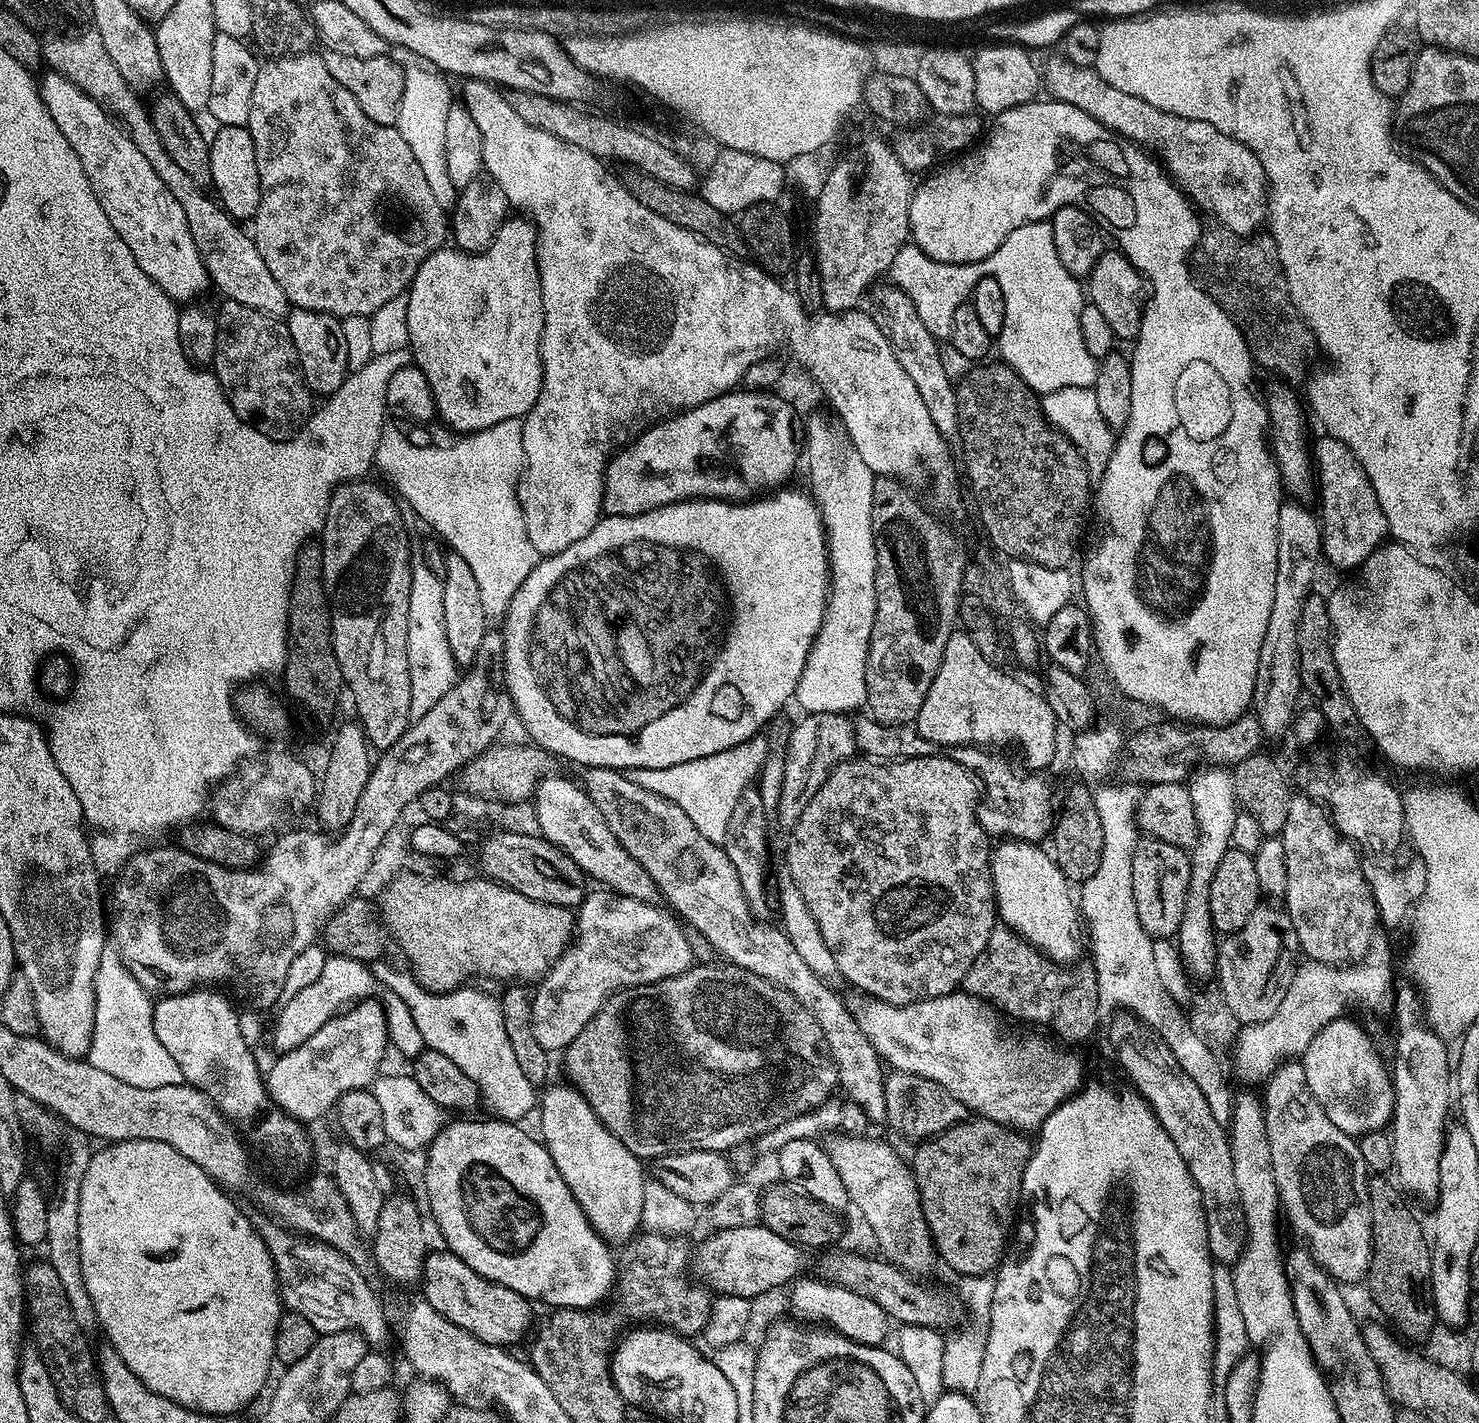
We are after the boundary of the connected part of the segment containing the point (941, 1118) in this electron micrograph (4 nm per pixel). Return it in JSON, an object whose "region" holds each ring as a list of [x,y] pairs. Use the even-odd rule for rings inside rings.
{"region":[[[889,1071],[884,1077],[884,1093],[886,1124],[889,1124],[898,1135],[905,1136],[908,1140],[916,1140],[915,1142],[933,1139],[961,1120],[969,1119],[970,1116],[968,1107],[958,1102],[954,1094],[926,1078],[909,1072]]]}

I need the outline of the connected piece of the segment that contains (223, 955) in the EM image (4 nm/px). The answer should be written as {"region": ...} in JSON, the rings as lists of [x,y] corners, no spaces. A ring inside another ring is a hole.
{"region":[[[477,662],[467,669],[468,672],[459,677],[456,683],[438,702],[431,706],[426,714],[415,717],[409,723],[408,728],[394,742],[394,746],[383,749],[379,753],[378,759],[373,763],[372,773],[366,782],[366,790],[362,790],[362,798],[358,798],[358,806],[350,818],[350,822],[335,838],[329,838],[327,835],[316,832],[284,832],[281,831],[280,837],[276,840],[276,845],[272,849],[267,849],[266,855],[259,861],[258,866],[251,868],[223,868],[221,864],[206,862],[194,854],[185,852],[179,846],[173,848],[160,848],[164,846],[152,846],[143,852],[136,853],[118,873],[116,884],[116,917],[110,920],[110,940],[116,943],[115,951],[118,953],[125,968],[134,974],[134,978],[150,994],[163,994],[164,996],[174,996],[178,992],[190,992],[201,986],[223,986],[225,989],[233,988],[244,1000],[249,1000],[249,1005],[262,1006],[258,1004],[272,1004],[280,996],[280,991],[284,988],[284,979],[288,976],[288,971],[292,968],[292,959],[300,956],[312,943],[317,943],[318,937],[323,933],[325,924],[357,895],[360,883],[368,876],[368,871],[372,868],[372,863],[376,860],[376,851],[384,844],[384,839],[388,836],[388,831],[395,825],[397,826],[400,815],[403,812],[404,804],[419,800],[420,795],[428,788],[439,785],[451,772],[456,773],[463,769],[473,757],[480,755],[485,749],[491,748],[496,736],[505,727],[492,706],[492,693],[494,686],[488,682],[488,668],[483,662]]]}

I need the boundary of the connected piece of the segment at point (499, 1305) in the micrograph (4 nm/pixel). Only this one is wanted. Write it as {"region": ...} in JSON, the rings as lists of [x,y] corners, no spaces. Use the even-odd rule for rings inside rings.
{"region":[[[447,1250],[429,1251],[424,1257],[424,1271],[422,1273],[422,1285],[424,1284],[423,1299],[438,1310],[454,1326],[462,1326],[474,1338],[478,1338],[487,1344],[501,1346],[513,1346],[524,1335],[529,1335],[533,1327],[533,1305],[524,1299],[522,1294],[510,1290],[506,1286],[496,1284],[493,1280],[482,1278],[462,1258]],[[529,1327],[529,1328],[528,1328]],[[528,1332],[528,1333],[527,1333]]]}

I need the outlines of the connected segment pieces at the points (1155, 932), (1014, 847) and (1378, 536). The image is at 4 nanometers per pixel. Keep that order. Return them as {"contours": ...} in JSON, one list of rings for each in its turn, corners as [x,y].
{"contours":[[[[1153,836],[1137,839],[1134,850],[1134,866],[1132,867],[1134,910],[1138,910],[1138,922],[1142,922],[1142,930],[1146,930],[1148,936],[1172,938],[1179,933],[1184,913],[1184,898],[1188,895],[1191,865],[1189,853],[1183,848],[1170,846],[1170,842],[1162,842]]],[[[1009,840],[991,849],[990,863],[992,865],[992,894],[996,902],[996,910],[1003,927],[1012,929],[1021,936],[1027,944],[1032,945],[1037,952],[1043,954],[1056,966],[1075,965],[1081,959],[1080,936],[1082,940],[1082,924],[1078,919],[1078,904],[1074,892],[1070,889],[1070,881],[1064,877],[1062,870],[1056,865],[1055,859],[1047,851],[1040,849],[1041,845],[1027,840]]],[[[1324,440],[1318,454],[1320,461],[1314,465],[1314,480],[1318,485],[1318,492],[1320,488],[1318,519],[1322,529],[1322,556],[1336,568],[1355,570],[1385,543],[1389,535],[1386,514],[1382,514],[1378,494],[1366,470],[1357,460],[1351,460],[1340,449],[1340,444]]]]}

